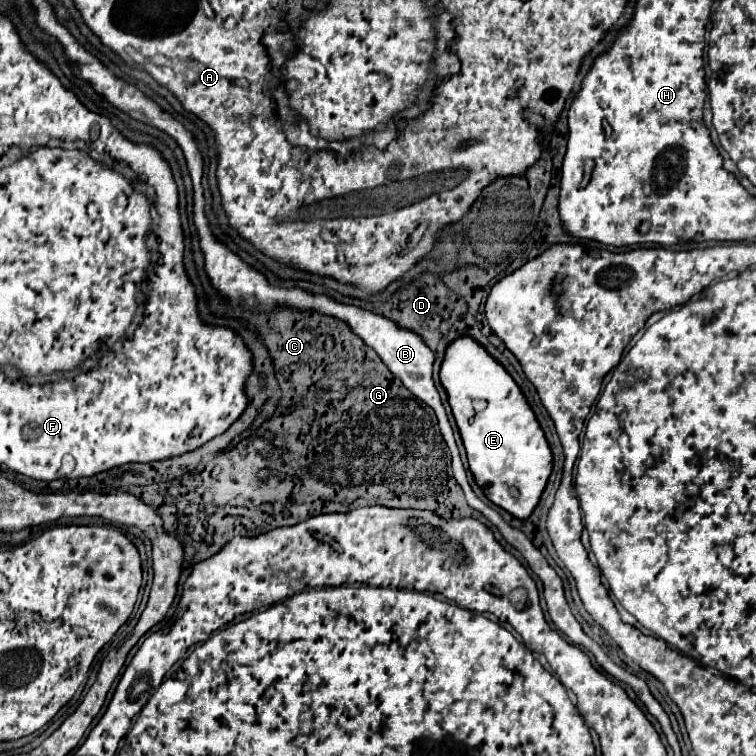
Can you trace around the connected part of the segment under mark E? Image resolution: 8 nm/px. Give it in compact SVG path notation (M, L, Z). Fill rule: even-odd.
M460 337L446 349L446 357L440 369L440 381L448 393L448 403L460 429L460 437L468 453L468 467L474 475L474 481L480 485L484 495L494 505L502 507L516 519L528 519L536 509L540 495L548 483L548 477L552 473L552 451L522 391L506 373L506 369L470 337ZM512 489L518 491L516 497L510 493Z

